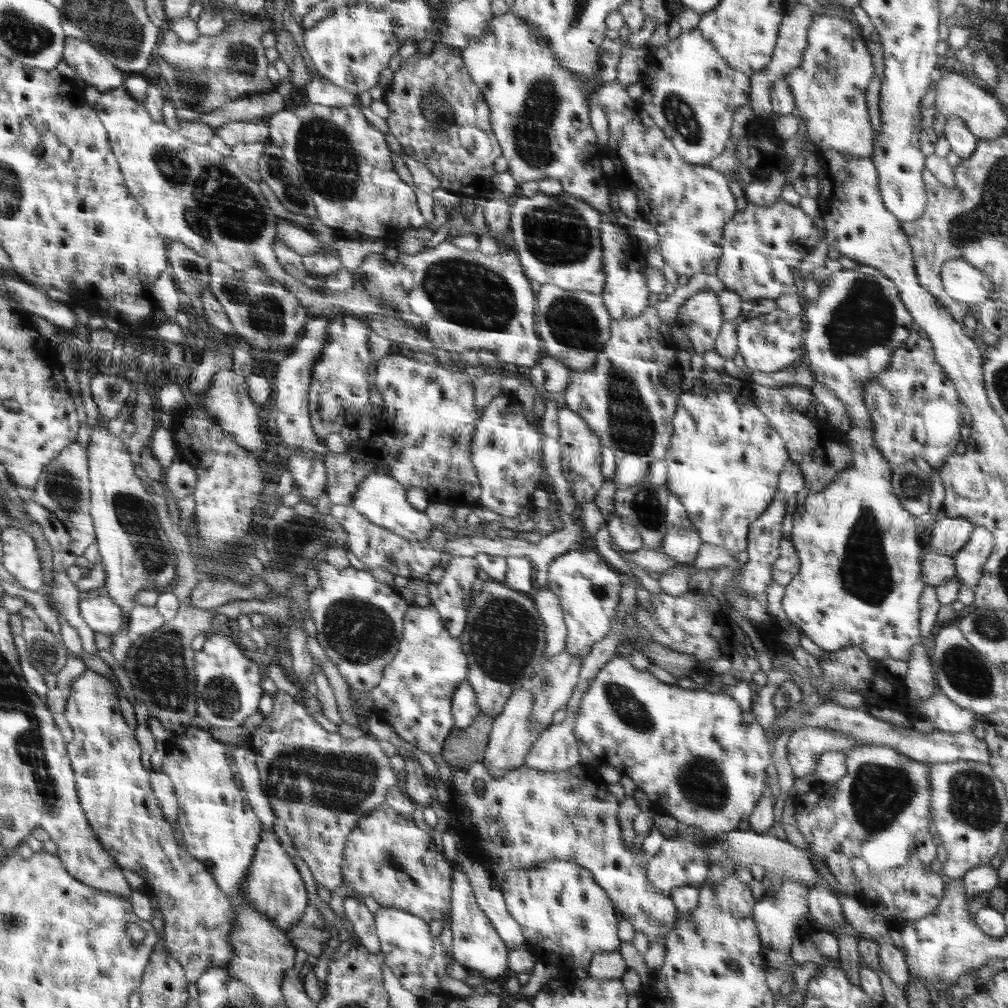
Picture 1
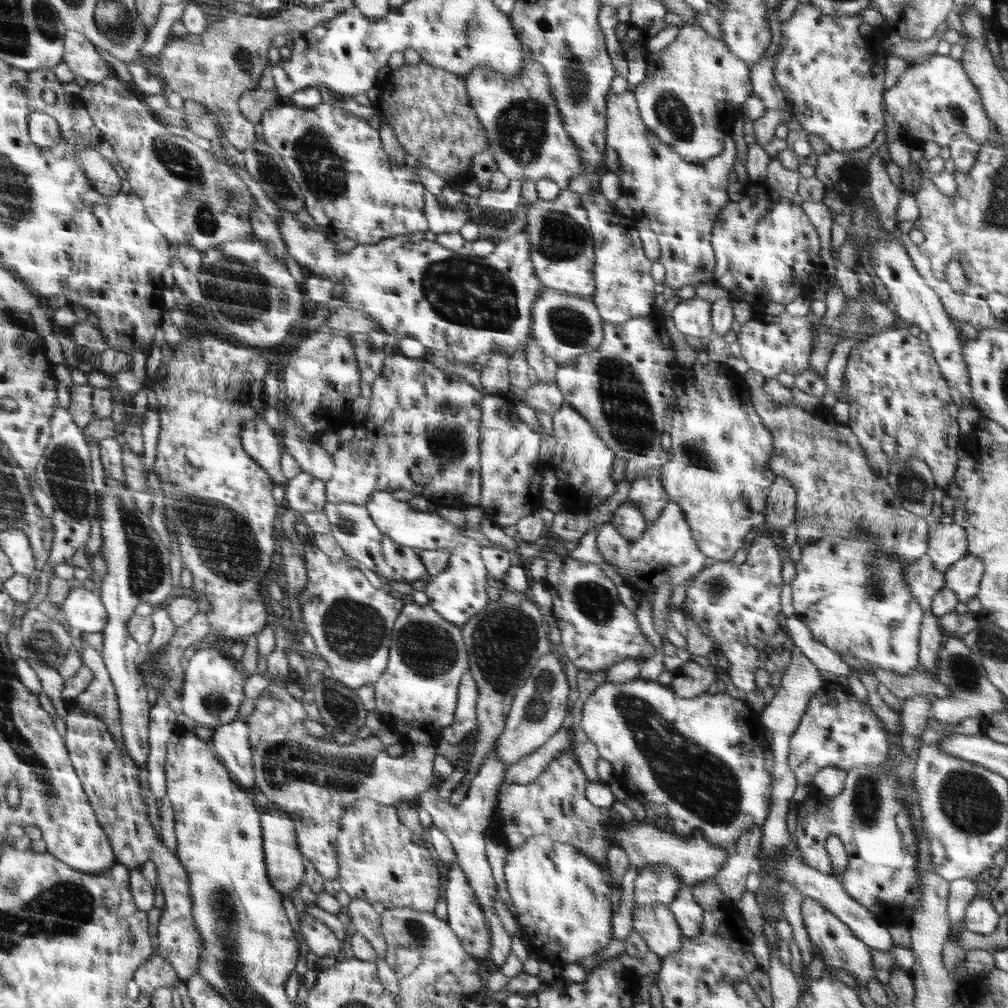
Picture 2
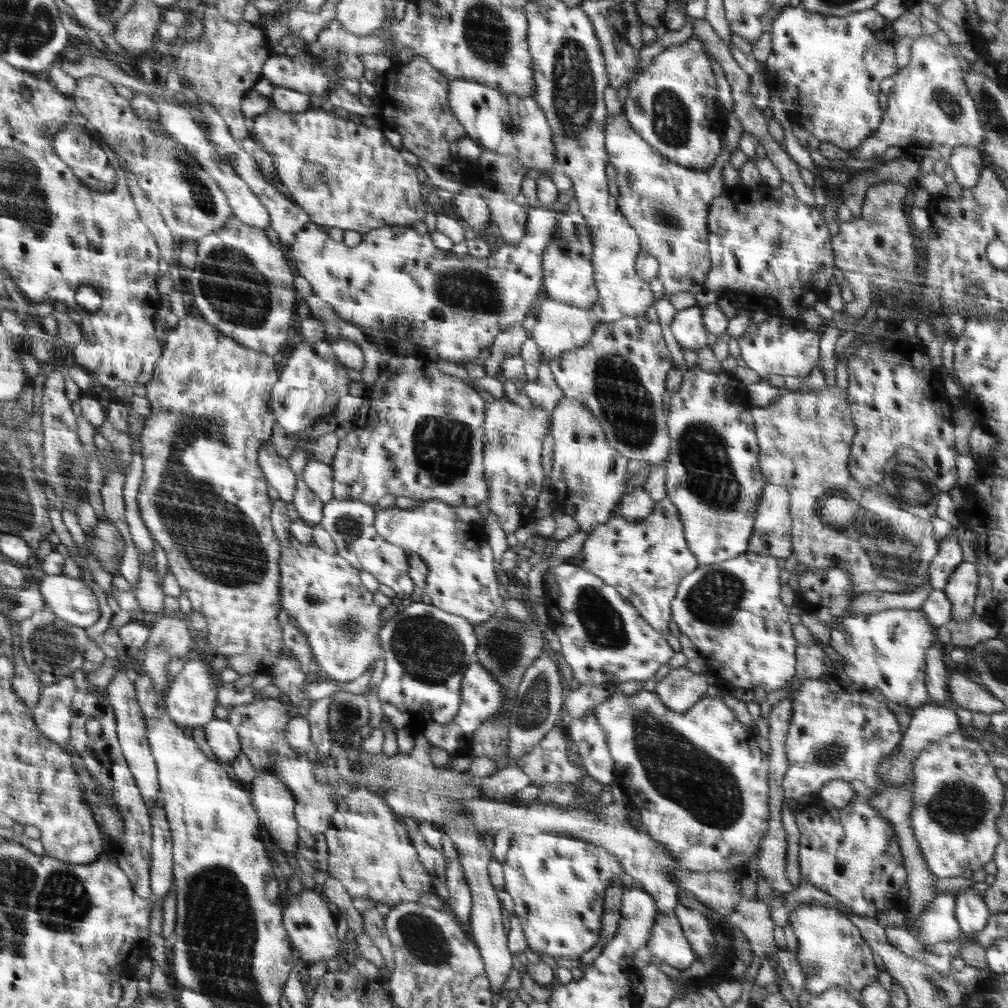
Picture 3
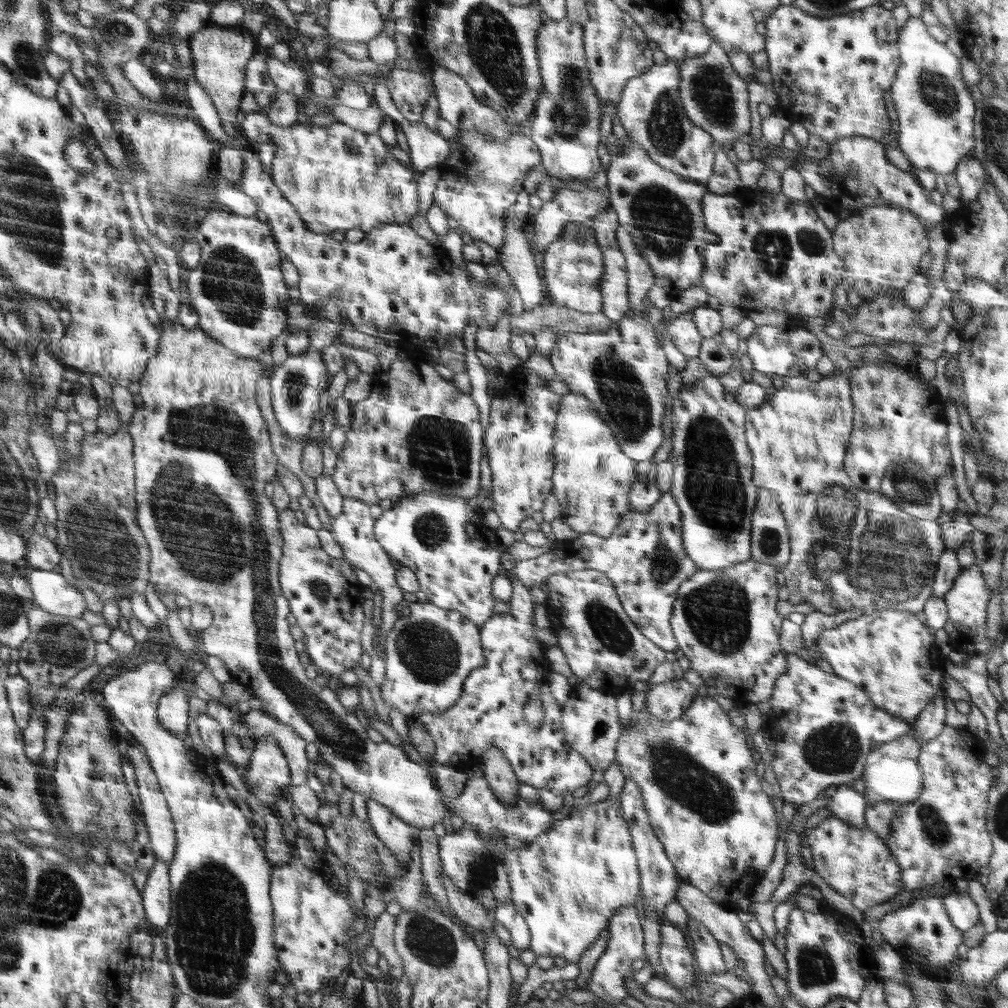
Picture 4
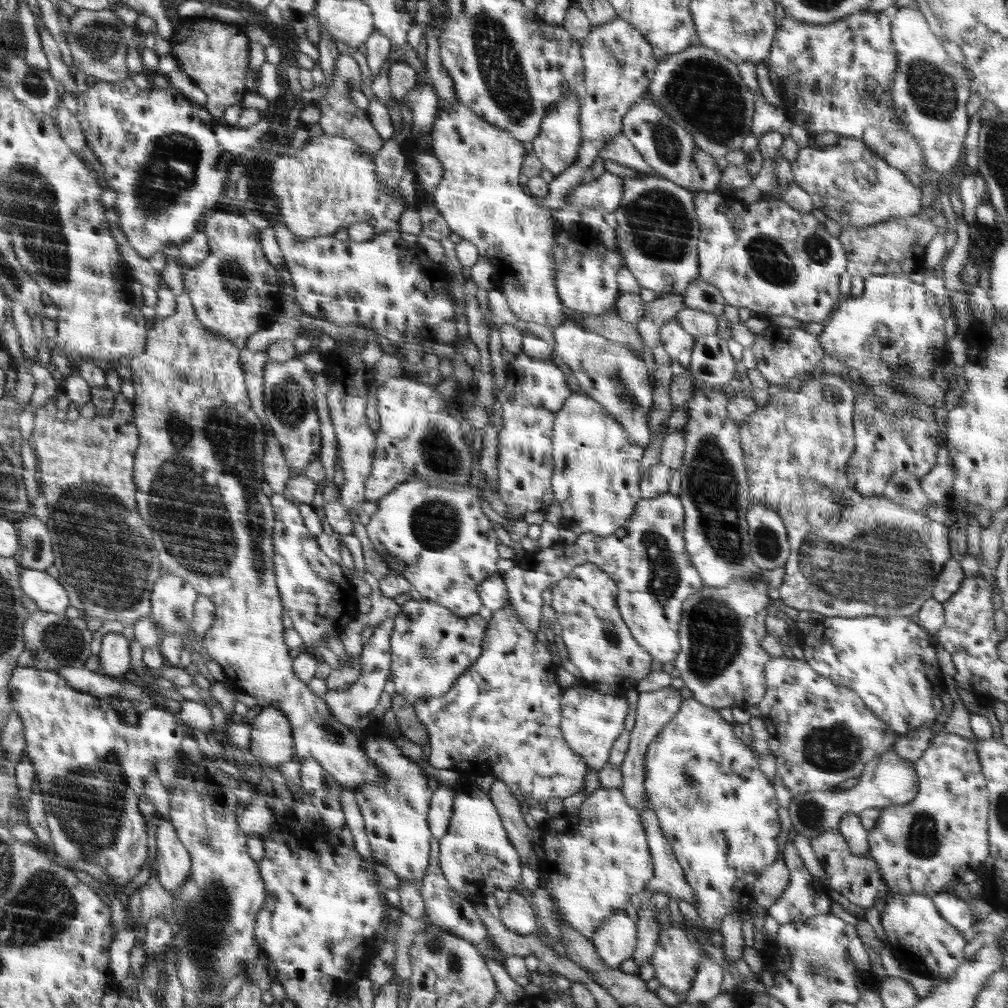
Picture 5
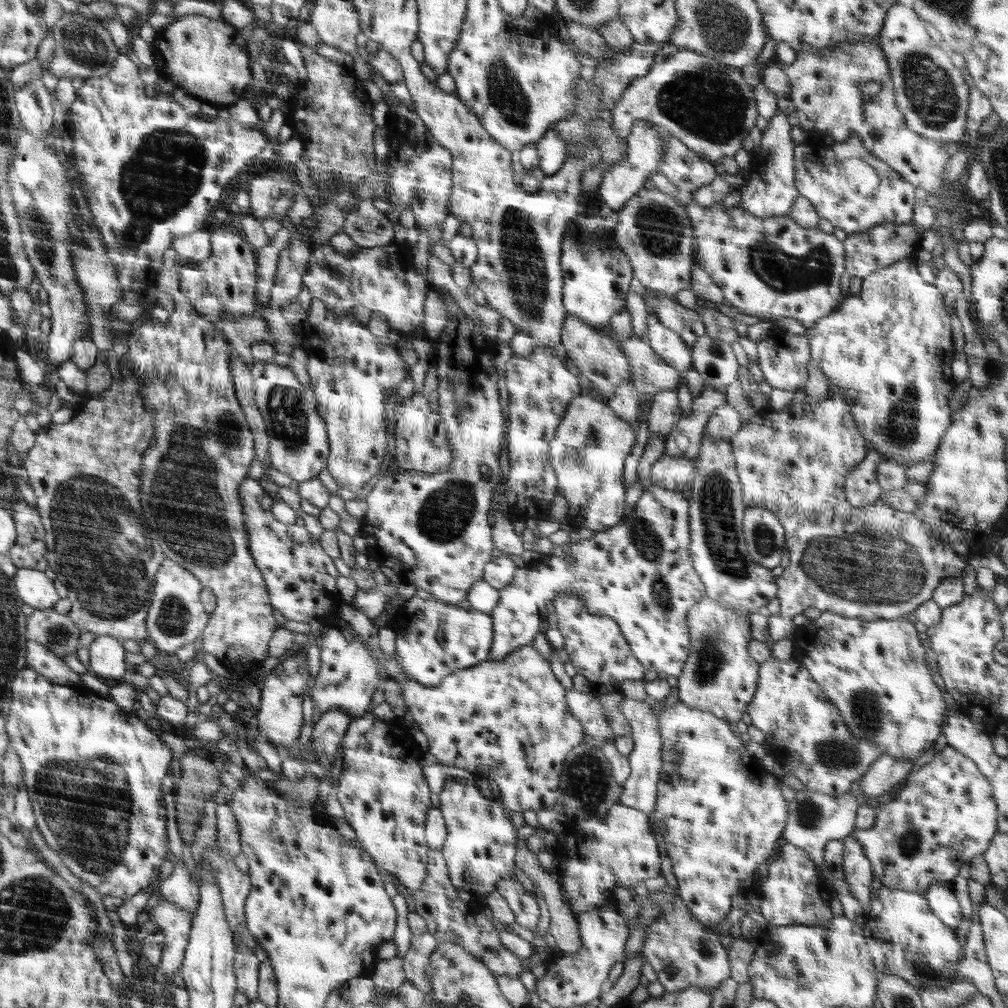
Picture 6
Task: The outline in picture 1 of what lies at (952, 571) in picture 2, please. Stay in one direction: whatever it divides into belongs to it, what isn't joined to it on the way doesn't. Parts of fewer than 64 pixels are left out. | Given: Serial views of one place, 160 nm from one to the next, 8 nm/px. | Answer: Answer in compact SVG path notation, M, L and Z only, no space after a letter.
M976 526L968 542L954 555L954 578L974 591L994 545L992 533L983 526Z

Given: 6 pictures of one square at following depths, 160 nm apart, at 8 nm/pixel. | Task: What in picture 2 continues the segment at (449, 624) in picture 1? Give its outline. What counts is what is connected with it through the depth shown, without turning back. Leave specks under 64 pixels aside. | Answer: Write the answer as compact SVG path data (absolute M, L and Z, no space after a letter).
M392 492L376 493L364 506L375 525L394 542L417 551L445 548L451 552L445 569L429 578L423 590L428 597L429 605L441 614L442 618L462 627L486 606L489 601L486 593L486 576L489 574L485 562L481 559L481 546L474 539L464 536L459 527L440 517L436 509L412 509L408 502L394 499Z

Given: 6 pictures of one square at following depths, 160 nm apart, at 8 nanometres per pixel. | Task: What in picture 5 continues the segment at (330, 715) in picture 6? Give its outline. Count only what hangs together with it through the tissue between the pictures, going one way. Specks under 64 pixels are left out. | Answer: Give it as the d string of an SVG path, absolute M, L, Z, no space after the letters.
M386 619L379 627L374 629L370 641L364 643L361 660L361 676L357 678L354 685L348 688L334 688L323 696L324 703L329 706L334 714L334 719L346 724L348 728L357 728L361 718L366 717L371 711L379 707L380 695L388 682L391 674L391 634L394 630L394 619Z

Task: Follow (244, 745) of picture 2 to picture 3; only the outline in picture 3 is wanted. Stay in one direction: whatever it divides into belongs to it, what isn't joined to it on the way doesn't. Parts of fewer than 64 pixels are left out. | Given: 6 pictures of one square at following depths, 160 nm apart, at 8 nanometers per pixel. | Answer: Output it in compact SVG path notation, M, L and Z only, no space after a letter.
M210 720L204 728L206 744L216 755L216 759L232 764L238 754L242 753L242 744L236 727L226 720Z

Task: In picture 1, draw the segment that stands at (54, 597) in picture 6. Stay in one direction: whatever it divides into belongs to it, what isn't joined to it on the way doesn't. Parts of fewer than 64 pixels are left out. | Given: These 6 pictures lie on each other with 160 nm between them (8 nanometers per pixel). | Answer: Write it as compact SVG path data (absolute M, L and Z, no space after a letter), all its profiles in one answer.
M108 596L84 598L78 606L80 616L95 633L113 635L120 629L129 630L129 617Z

